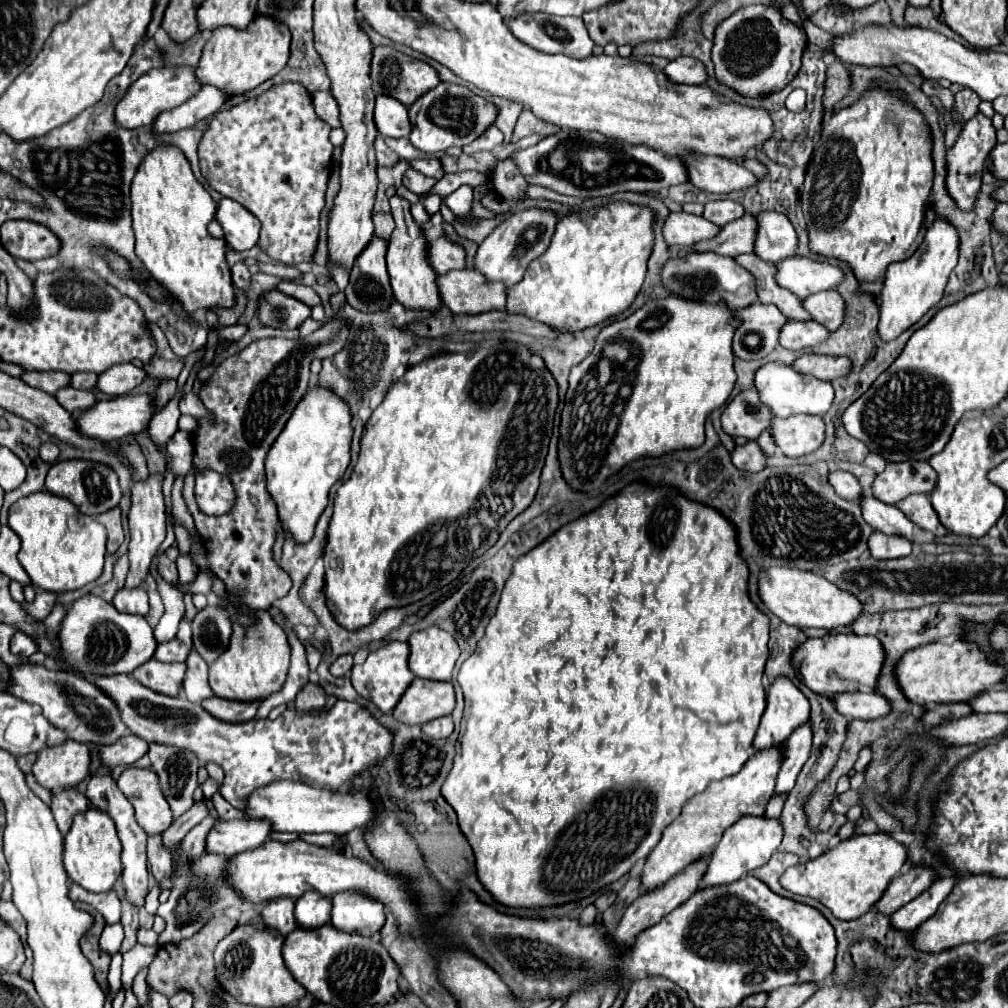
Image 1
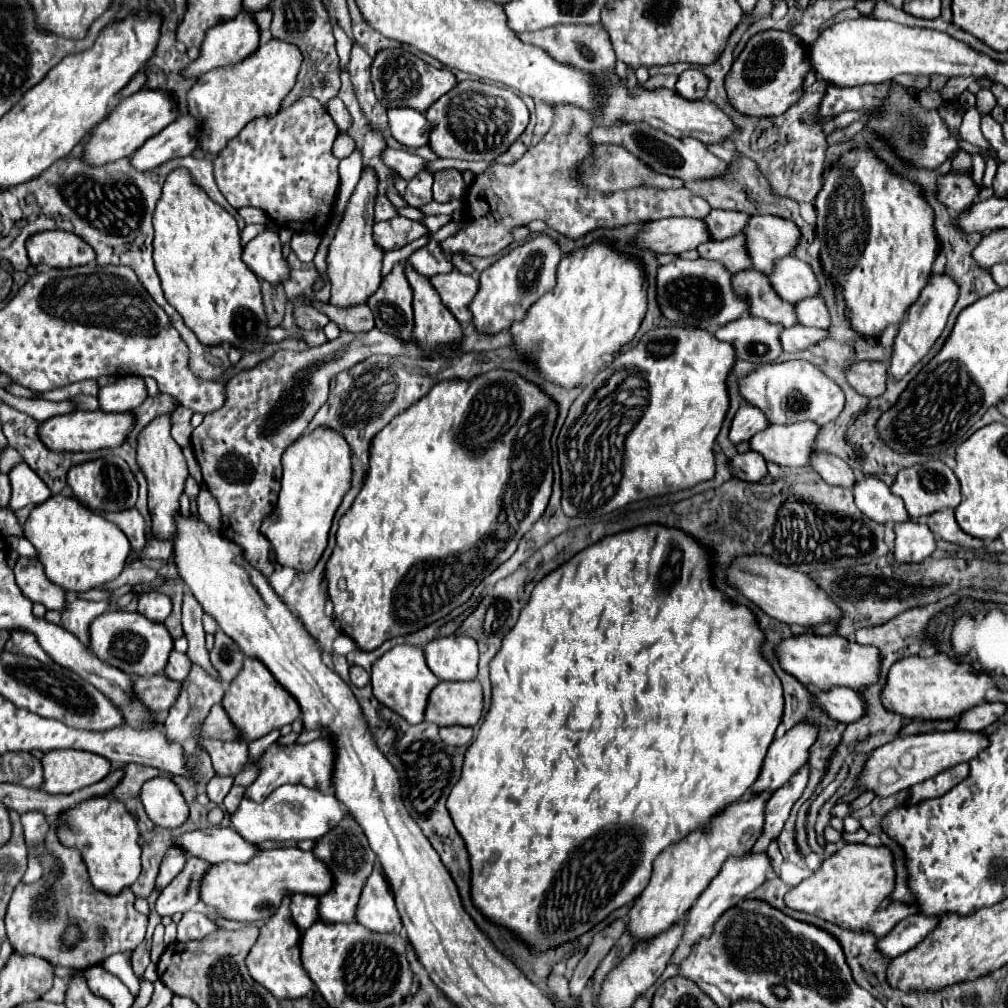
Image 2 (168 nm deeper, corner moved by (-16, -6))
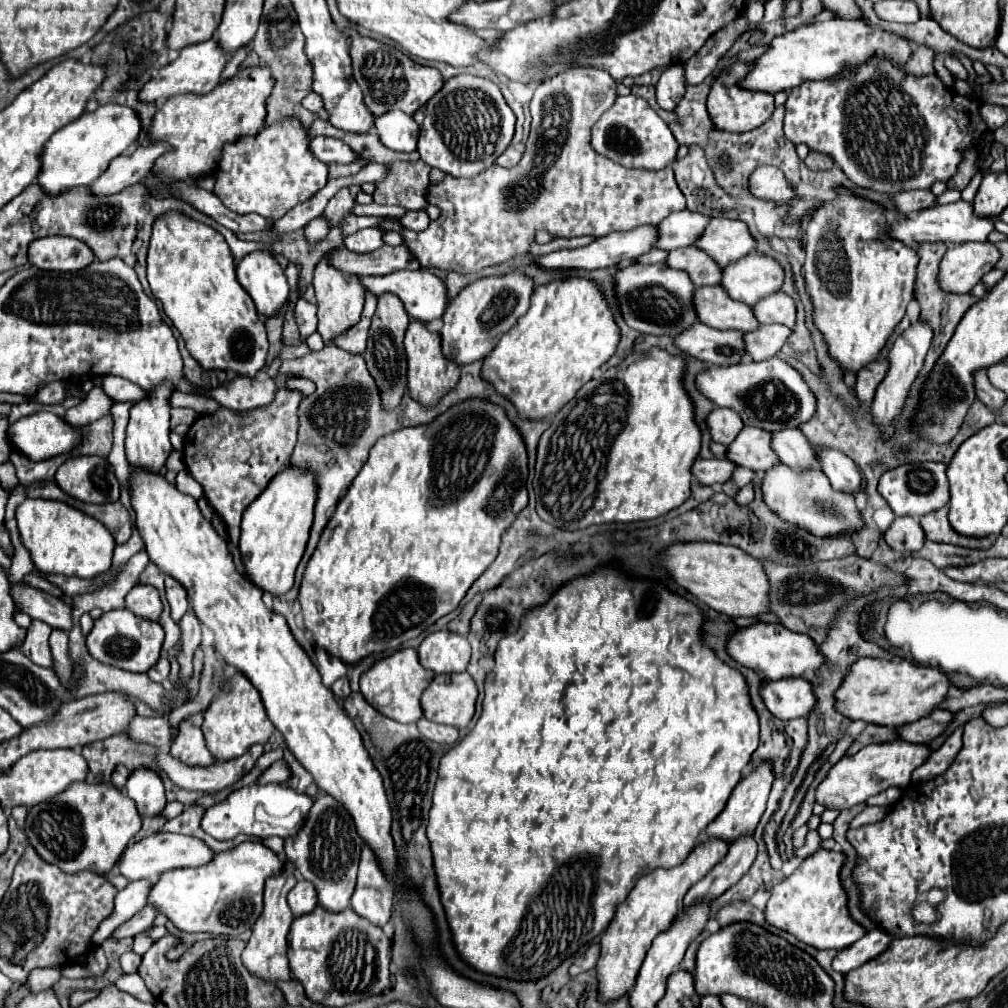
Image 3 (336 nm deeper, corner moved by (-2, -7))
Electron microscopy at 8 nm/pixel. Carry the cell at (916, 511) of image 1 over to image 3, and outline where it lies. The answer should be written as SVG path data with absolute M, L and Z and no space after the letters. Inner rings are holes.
M940 508L938 512L930 512L926 516L920 518L920 526L924 528L924 534L928 540L934 542L946 542L946 544L956 544L956 546L964 546L964 548L978 548L978 550L986 550L992 546L994 538L966 538L958 532L952 530L950 522L948 522L948 508Z

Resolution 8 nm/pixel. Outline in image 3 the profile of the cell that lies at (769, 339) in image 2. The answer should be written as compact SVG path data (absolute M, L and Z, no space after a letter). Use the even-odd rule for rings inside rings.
M696 322L676 336L674 342L684 354L716 366L732 366L750 358L744 346L744 332L740 330L714 330Z

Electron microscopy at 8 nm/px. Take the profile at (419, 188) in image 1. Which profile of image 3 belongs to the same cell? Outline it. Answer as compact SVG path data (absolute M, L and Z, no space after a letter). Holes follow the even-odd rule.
M422 160L394 162L390 174L376 184L376 204L398 204L406 210L420 210L426 206L424 190L430 182L430 166Z

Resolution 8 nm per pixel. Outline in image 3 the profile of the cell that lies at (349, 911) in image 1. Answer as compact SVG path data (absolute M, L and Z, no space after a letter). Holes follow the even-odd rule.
M362 848L358 882L352 894L354 912L374 926L384 926L392 916L392 884L380 872L370 848Z

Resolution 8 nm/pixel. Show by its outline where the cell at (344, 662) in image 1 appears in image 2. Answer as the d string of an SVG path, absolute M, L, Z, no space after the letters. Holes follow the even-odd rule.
M350 667L350 681L356 687L364 687L370 681L370 675L362 667Z

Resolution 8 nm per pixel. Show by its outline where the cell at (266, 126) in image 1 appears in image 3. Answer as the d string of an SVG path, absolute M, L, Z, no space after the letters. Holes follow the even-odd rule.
M286 116L284 120L272 122L270 126L262 126L262 130L250 138L238 138L238 142L228 142L222 148L222 156L214 170L214 194L234 212L246 214L256 212L264 218L278 220L294 206L310 200L324 184L328 182L328 164L314 158L310 152L310 134L308 128L296 116Z

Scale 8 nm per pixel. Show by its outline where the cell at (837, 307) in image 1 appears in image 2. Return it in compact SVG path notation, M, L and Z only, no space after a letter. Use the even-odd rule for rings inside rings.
M820 295L806 297L806 299L800 299L798 303L794 303L794 313L796 313L800 325L810 325L810 327L818 327L818 329L828 329L828 325L830 325L828 309Z

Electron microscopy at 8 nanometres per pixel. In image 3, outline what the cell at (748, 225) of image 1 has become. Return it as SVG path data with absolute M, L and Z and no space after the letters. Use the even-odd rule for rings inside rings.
M698 246L672 250L666 264L686 270L696 286L714 286L722 278L722 268L704 250L698 250Z

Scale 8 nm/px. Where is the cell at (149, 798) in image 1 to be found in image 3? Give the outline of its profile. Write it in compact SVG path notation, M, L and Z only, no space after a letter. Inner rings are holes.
M138 768L130 774L126 794L136 802L140 816L158 816L166 806L162 778L148 768Z

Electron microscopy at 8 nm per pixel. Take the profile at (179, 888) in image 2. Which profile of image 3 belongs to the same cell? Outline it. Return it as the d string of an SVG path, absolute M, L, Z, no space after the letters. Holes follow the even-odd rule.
M148 904L144 906L138 914L134 914L134 918L130 918L128 922L124 922L120 928L116 928L116 932L112 934L114 938L126 938L126 936L136 936L138 932L144 932L152 922L154 918L158 916L158 910Z

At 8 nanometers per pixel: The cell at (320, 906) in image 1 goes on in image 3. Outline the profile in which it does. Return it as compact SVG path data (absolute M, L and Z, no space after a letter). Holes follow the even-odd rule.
M324 794L314 802L302 830L296 836L286 838L284 850L286 860L294 864L298 874L314 884L318 892L318 906L328 912L342 912L348 908L356 886L356 870L362 844L364 842L356 834L348 812L332 796Z

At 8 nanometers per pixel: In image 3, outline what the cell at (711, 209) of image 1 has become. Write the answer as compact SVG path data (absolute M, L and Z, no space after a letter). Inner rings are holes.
M682 210L682 212L670 214L666 220L662 220L658 224L658 234L660 234L658 248L674 250L674 248L694 244L698 234L702 234L702 230L706 230L708 220L710 220L710 216L692 212L692 210Z

